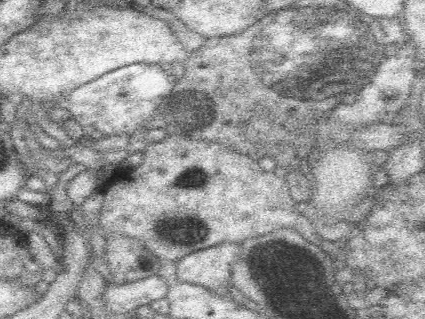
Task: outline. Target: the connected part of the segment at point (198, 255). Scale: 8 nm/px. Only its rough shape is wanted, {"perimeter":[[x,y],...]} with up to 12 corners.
{"perimeter":[[235,244],[179,258],[169,270],[183,280],[227,290]]}

